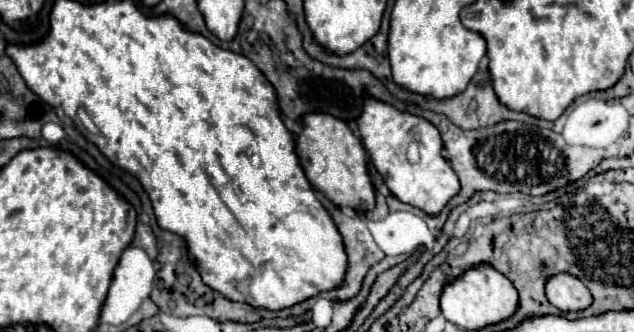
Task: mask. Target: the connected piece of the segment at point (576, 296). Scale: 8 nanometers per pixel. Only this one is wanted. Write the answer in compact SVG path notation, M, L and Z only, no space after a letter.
M556 273L546 281L546 297L560 311L580 311L592 303L592 295L570 273Z

